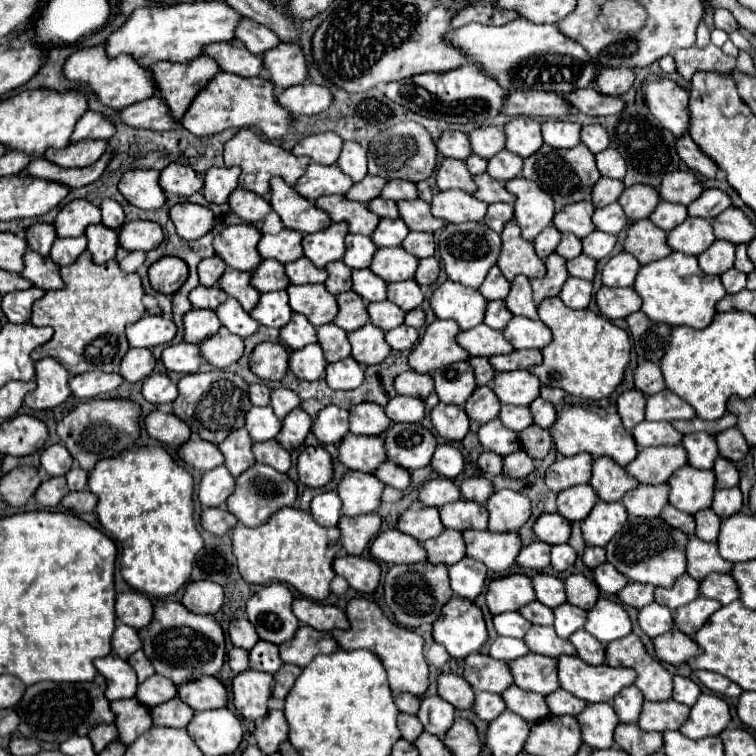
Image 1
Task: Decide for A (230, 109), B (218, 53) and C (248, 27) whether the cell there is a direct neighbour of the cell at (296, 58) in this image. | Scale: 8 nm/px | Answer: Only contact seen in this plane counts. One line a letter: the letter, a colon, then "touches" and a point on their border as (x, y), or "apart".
A: touches (273, 84)
B: touches (262, 62)
C: touches (270, 48)

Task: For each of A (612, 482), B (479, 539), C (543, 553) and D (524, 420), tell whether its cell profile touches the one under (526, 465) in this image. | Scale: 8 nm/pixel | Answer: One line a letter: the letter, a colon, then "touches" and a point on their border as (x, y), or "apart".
A: apart
B: apart
C: apart
D: apart

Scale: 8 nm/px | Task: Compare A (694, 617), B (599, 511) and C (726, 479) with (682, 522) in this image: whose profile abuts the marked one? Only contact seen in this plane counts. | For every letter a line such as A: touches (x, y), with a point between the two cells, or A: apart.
A: apart
B: apart
C: apart

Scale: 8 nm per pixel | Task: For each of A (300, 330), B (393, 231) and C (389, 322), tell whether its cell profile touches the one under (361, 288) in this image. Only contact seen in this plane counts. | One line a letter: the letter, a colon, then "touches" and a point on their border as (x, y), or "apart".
A: apart
B: apart
C: touches (376, 301)

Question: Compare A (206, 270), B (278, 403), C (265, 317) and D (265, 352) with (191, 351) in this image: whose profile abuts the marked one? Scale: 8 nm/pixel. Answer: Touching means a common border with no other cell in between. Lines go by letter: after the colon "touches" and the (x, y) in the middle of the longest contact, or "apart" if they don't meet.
A: apart
B: apart
C: apart
D: apart

